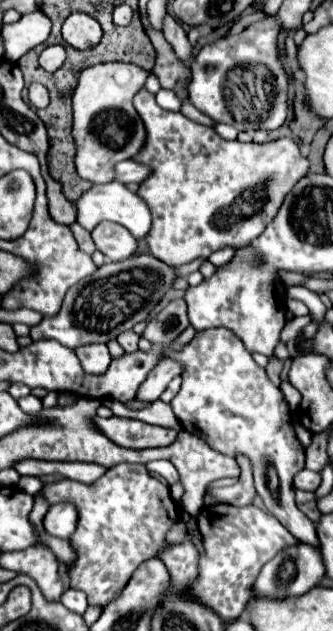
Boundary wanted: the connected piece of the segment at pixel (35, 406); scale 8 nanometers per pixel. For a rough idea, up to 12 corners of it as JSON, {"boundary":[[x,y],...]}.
{"boundary":[[35,396],[19,398],[21,410],[27,414],[41,412],[41,400]]}

